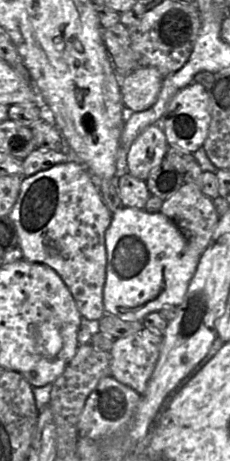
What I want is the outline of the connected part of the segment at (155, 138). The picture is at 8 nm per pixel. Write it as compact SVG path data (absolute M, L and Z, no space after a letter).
M160 125L148 126L137 136L127 152L128 172L133 177L145 181L163 161L168 147Z

